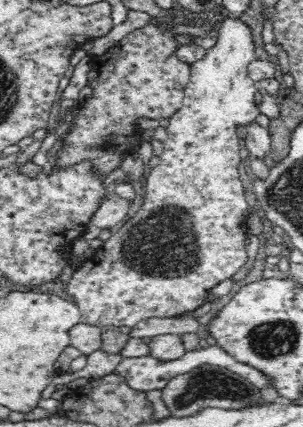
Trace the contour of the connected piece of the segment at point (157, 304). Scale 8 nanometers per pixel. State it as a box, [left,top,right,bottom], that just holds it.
[67,18,260,329]

